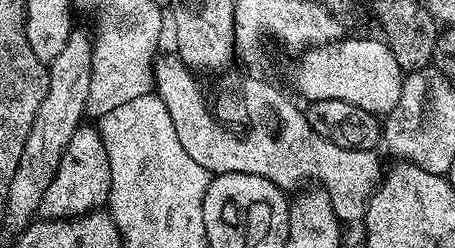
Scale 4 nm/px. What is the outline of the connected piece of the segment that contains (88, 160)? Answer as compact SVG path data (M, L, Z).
M83 123L78 126L72 139L68 139L68 147L64 147L64 155L56 167L56 173L52 175L52 181L42 192L38 213L47 221L68 221L71 217L82 217L85 213L101 210L109 202L111 187L112 167L108 167L108 151L104 151L102 136L98 134L98 130L93 124Z

